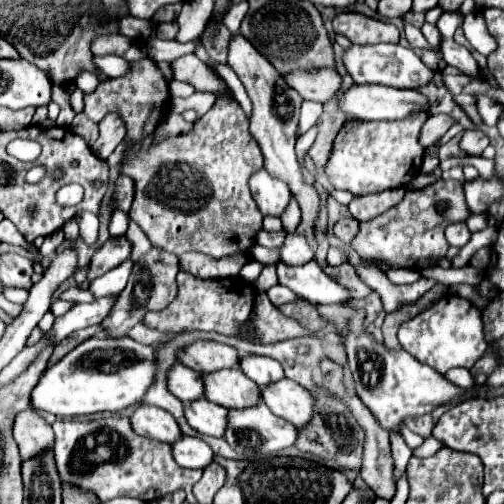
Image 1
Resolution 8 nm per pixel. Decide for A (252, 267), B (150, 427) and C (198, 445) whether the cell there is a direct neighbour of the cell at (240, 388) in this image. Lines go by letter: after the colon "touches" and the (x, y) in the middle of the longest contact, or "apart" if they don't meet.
A: apart
B: apart
C: apart

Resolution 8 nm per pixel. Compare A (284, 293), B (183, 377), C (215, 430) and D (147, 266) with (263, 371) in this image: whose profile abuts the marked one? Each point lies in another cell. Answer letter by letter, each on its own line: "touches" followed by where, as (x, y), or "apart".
A: apart
B: apart
C: apart
D: apart

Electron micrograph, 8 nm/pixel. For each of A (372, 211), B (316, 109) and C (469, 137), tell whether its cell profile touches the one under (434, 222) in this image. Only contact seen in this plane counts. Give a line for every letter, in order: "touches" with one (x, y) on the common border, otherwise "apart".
A: touches (386, 210)
B: apart
C: apart

